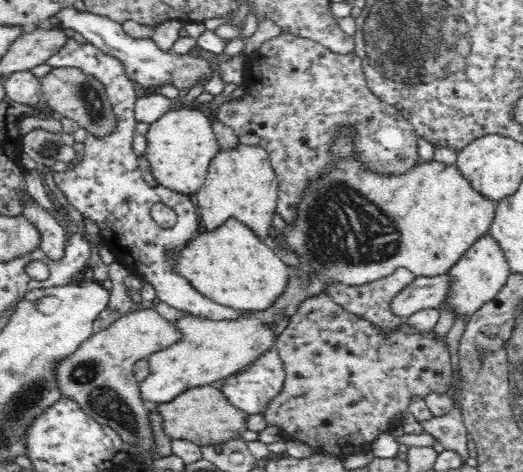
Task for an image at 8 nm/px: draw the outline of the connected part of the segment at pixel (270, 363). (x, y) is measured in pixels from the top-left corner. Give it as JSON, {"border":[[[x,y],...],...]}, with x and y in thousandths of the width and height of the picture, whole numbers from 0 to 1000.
{"border":[[[522,737],[493,756],[470,788],[444,801],[421,824],[451,864],[480,877],[505,877],[520,845],[539,835],[545,780]]]}

